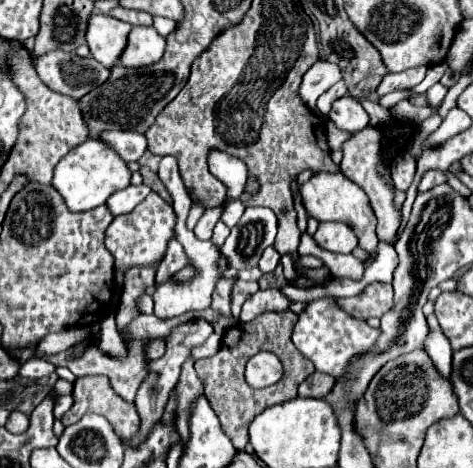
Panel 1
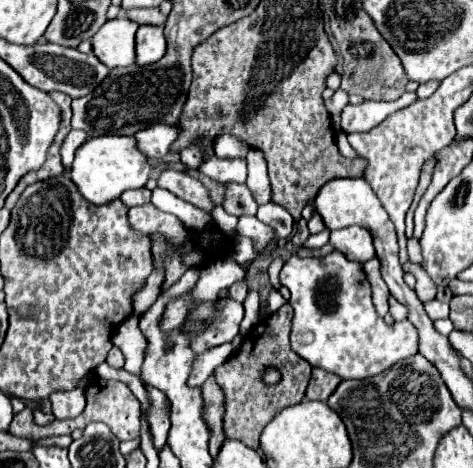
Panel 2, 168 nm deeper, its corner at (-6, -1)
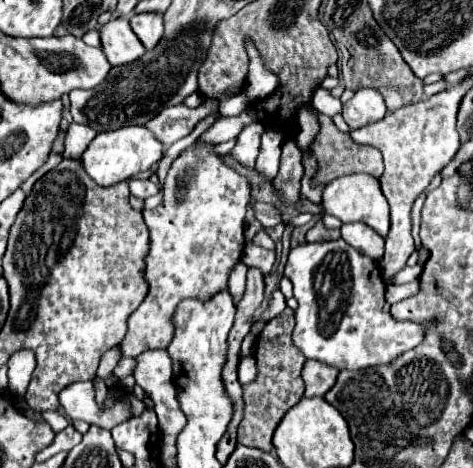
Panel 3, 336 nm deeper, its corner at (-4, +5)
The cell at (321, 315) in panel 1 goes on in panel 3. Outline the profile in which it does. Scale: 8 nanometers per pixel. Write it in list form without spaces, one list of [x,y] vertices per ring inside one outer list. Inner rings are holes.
[[[342,238],[292,248],[284,274],[292,282],[300,304],[292,340],[306,358],[320,360],[338,370],[360,370],[390,364],[422,342],[422,326],[396,322],[382,312],[386,282],[378,262],[366,258]]]

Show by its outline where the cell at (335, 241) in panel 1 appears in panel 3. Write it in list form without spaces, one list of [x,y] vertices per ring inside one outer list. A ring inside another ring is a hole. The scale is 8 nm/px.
[[[354,222],[354,224],[344,224],[340,230],[342,230],[342,238],[350,246],[354,246],[362,254],[370,256],[372,260],[384,256],[384,238],[370,226],[366,226],[362,222]]]

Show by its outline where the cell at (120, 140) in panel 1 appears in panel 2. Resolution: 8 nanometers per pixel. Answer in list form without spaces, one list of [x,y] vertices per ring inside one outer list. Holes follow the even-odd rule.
[[[168,124],[150,126],[150,128],[134,134],[136,148],[150,160],[162,160],[168,152],[172,140],[176,140],[176,132],[178,132],[178,128],[168,126]]]

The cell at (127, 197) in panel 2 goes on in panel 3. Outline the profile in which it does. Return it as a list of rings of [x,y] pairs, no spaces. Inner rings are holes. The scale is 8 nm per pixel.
[[[130,180],[128,182],[130,184],[130,194],[132,196],[136,196],[136,198],[148,198],[148,196],[154,196],[154,194],[158,194],[158,186],[156,184],[152,184],[150,180]]]

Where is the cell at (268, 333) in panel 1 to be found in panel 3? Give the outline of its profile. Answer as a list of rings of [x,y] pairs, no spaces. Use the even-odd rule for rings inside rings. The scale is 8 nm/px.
[[[286,308],[282,310],[276,318],[272,318],[262,334],[258,336],[258,346],[256,346],[256,366],[258,366],[258,378],[252,384],[244,386],[244,420],[238,428],[238,444],[258,448],[264,452],[272,452],[272,434],[284,414],[300,402],[304,394],[304,382],[300,378],[302,366],[306,362],[304,354],[294,346],[292,342],[292,330],[294,330],[294,310]]]

